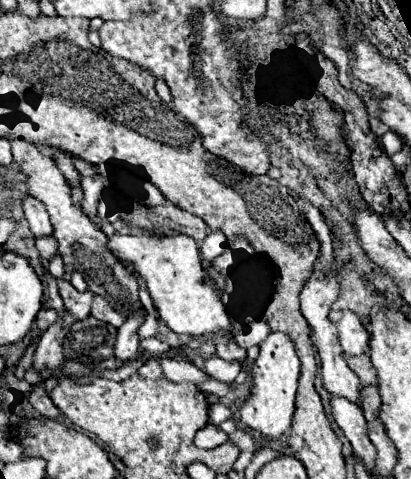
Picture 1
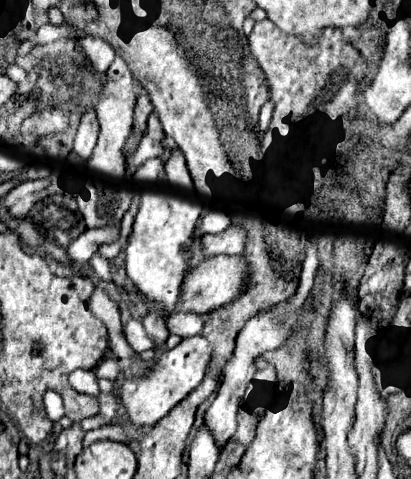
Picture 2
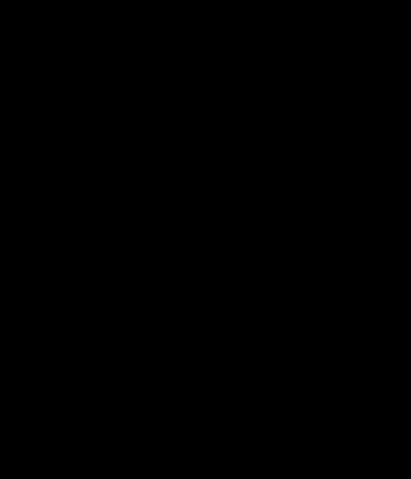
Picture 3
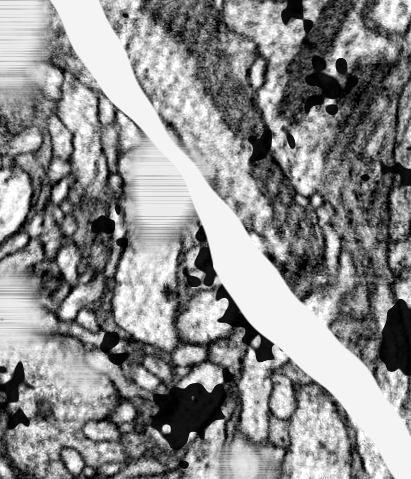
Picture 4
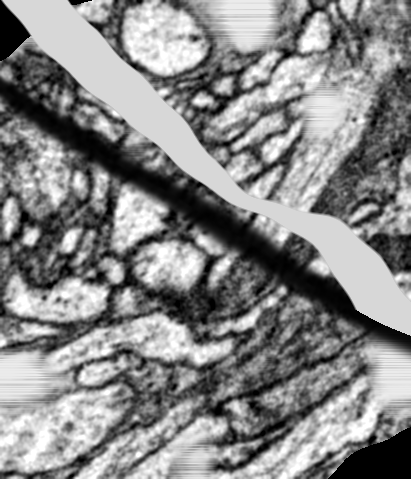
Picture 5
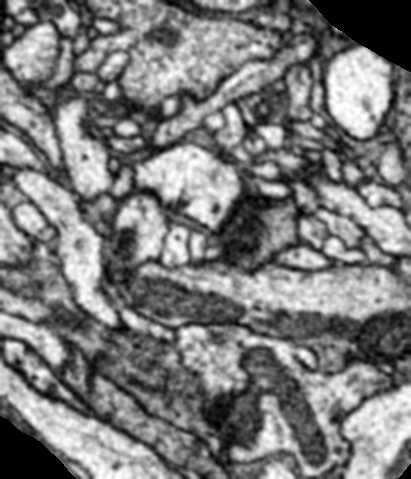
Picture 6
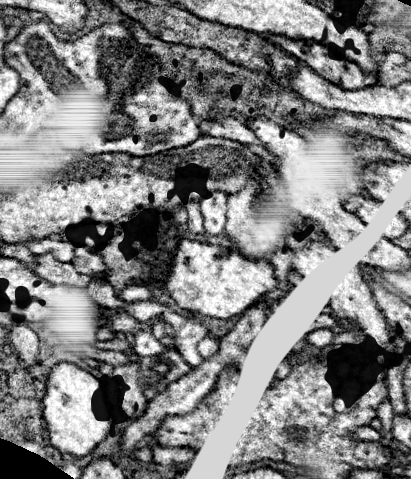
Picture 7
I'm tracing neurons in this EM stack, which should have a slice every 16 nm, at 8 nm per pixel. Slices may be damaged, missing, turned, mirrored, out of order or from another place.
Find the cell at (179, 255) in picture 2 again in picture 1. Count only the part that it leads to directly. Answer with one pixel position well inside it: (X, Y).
(170, 267)

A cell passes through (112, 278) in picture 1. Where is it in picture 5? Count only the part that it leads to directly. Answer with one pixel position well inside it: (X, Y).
(293, 77)

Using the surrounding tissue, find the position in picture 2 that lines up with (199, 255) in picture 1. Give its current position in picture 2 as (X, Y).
(197, 222)

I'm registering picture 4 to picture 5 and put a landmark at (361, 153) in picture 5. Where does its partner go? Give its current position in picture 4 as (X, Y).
(204, 60)

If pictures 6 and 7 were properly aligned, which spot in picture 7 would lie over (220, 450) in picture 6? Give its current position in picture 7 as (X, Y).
(134, 32)

